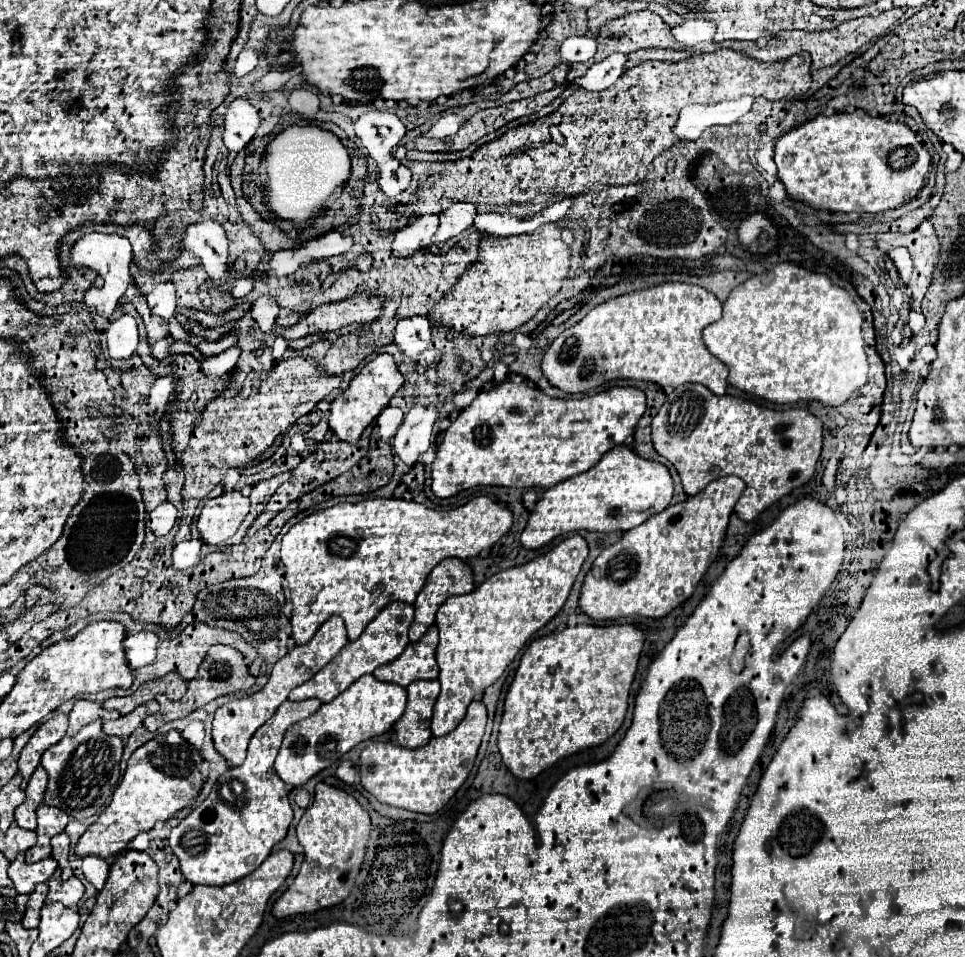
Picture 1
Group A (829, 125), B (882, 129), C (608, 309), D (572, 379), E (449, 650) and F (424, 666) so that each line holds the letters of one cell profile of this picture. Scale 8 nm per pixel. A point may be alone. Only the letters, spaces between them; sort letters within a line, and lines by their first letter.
A B
C D
E
F

